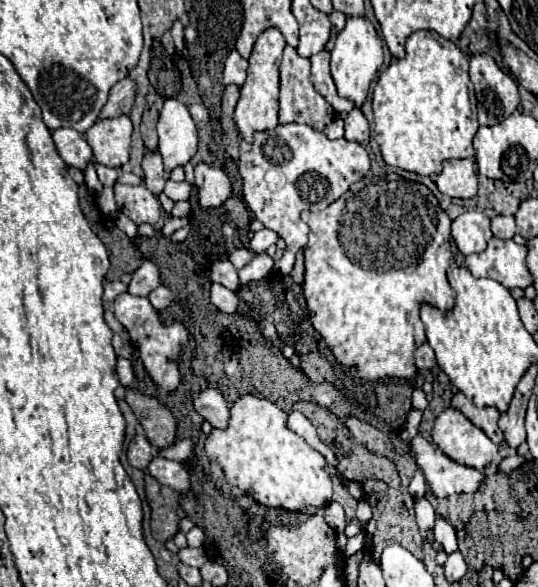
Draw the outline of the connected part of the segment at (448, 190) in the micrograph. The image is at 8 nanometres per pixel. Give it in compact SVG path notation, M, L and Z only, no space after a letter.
M432 30L410 34L406 40L406 58L394 60L380 72L376 94L372 94L376 142L384 162L422 176L438 174L436 186L442 194L450 198L472 198L478 192L478 178L474 160L468 158L476 154L472 138L478 132L478 120L472 112L470 90L468 56L454 42Z

